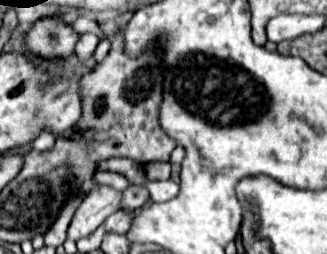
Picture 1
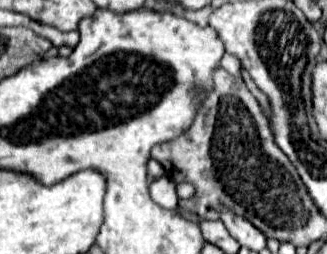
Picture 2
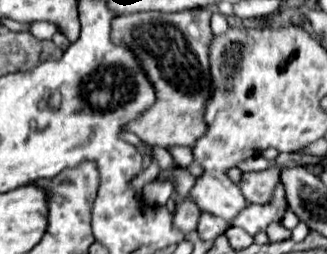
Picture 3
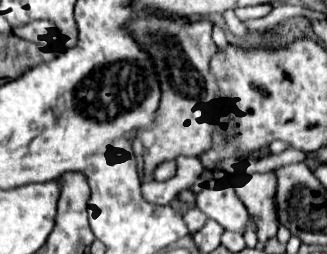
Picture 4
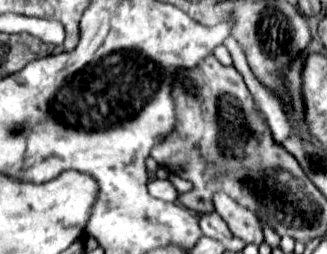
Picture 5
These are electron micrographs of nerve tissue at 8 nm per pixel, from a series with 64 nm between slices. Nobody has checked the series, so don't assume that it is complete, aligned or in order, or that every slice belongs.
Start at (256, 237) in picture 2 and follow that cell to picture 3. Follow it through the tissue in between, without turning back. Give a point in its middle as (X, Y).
(267, 93)

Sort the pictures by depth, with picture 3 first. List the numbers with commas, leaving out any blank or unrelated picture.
3, 4, 1, 5, 2

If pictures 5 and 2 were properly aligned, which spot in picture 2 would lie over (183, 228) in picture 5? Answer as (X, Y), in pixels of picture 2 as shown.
(183, 232)

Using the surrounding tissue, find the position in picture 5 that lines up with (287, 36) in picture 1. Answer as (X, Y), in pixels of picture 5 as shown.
(44, 39)

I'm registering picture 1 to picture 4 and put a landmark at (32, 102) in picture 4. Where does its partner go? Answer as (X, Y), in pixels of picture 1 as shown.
(298, 93)

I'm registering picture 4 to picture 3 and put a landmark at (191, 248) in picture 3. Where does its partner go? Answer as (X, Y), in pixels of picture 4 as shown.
(190, 249)

